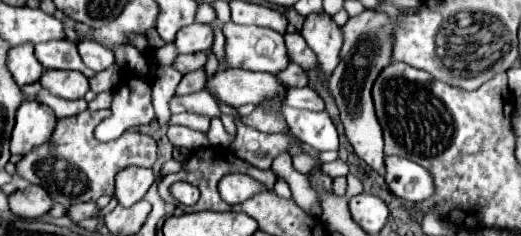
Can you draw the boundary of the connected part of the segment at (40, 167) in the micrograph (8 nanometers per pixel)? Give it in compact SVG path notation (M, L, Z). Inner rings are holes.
M86 110L78 116L60 118L50 142L26 154L16 164L16 172L30 184L46 188L52 200L66 208L78 202L94 202L104 194L112 196L114 178L120 170L128 166L152 168L152 164L156 162L156 142L140 132L124 132L120 138L110 142L96 140L94 128L108 116L108 110Z

